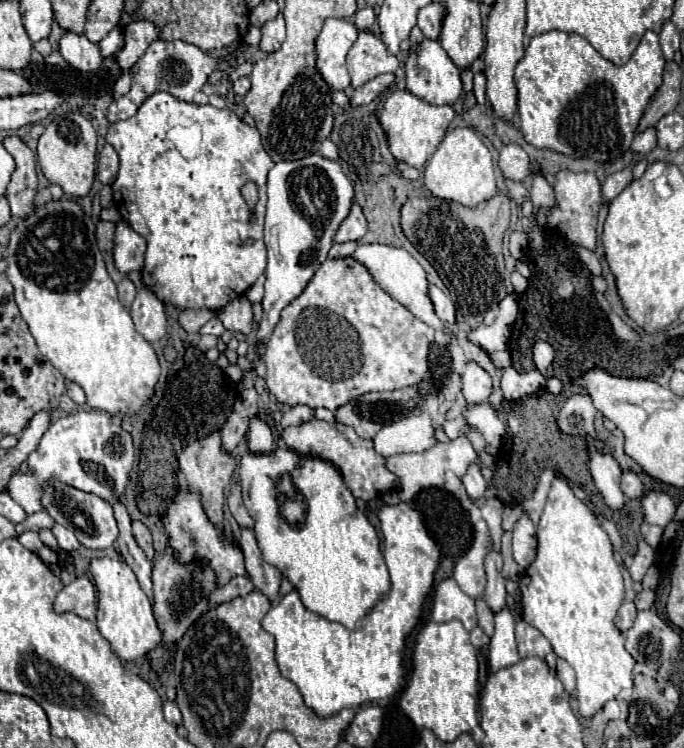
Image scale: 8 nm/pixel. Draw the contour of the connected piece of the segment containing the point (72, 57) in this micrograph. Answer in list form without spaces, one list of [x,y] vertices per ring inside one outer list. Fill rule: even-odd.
[[[65,33],[61,39],[61,45],[59,45],[59,51],[71,67],[85,71],[85,73],[97,71],[101,67],[101,61],[103,61],[99,47],[95,43],[91,43],[85,35]]]

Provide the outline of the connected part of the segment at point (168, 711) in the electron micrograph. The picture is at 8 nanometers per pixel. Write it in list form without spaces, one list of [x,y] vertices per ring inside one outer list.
[[[165,701],[163,713],[165,713],[167,723],[171,723],[171,725],[179,725],[181,723],[181,711],[179,711],[179,707],[173,701]]]

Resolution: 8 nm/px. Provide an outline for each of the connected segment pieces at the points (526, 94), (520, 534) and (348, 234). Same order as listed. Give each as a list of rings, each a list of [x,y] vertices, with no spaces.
[[[655,31],[643,35],[631,59],[621,67],[601,57],[577,33],[537,35],[515,67],[519,131],[533,147],[553,149],[575,159],[617,159],[631,147],[637,123],[661,83],[663,67],[665,59]]]
[[[523,513],[513,527],[513,559],[521,569],[525,569],[535,559],[535,551],[537,551],[535,523],[531,521],[529,513]]]
[[[353,203],[351,213],[347,215],[347,219],[341,223],[337,235],[335,235],[335,243],[345,243],[345,241],[359,241],[363,235],[367,233],[367,221],[363,217],[363,211],[357,203]]]

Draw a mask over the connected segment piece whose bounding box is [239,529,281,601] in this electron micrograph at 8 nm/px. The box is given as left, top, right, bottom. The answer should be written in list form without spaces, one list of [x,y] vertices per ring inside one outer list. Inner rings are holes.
[[[249,529],[241,531],[239,547],[241,547],[243,555],[245,555],[247,577],[251,579],[255,589],[261,591],[265,597],[269,597],[269,601],[277,601],[281,575],[279,575],[279,571],[275,571],[275,567],[271,567],[269,563],[263,563],[261,555],[259,555],[259,547],[255,543],[253,531],[249,531]]]

